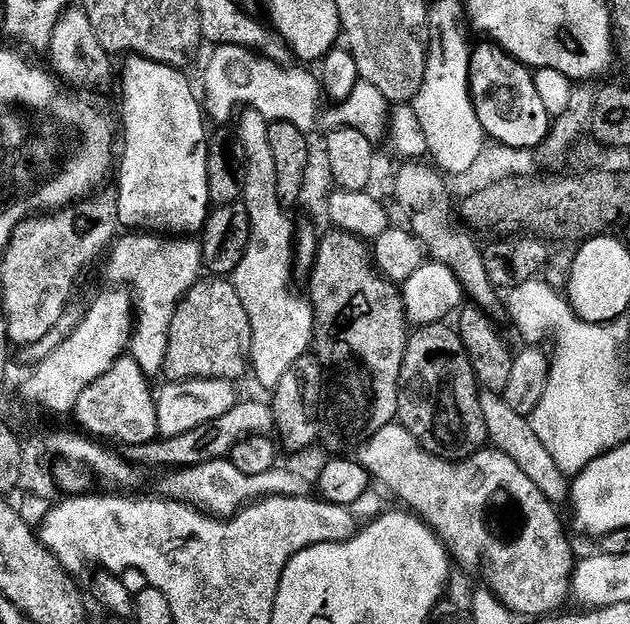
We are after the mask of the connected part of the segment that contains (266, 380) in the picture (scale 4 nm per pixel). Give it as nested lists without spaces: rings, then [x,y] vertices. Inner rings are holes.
[[[244,110],[239,113],[240,140],[244,143],[244,156],[248,159],[248,173],[242,176],[242,203],[248,211],[252,233],[246,254],[236,267],[230,279],[236,287],[238,298],[242,298],[242,306],[246,306],[246,314],[252,327],[252,354],[250,368],[256,371],[256,380],[267,390],[274,390],[278,382],[282,382],[282,374],[293,371],[297,367],[300,355],[309,351],[312,332],[316,328],[316,314],[311,303],[300,296],[292,296],[292,268],[294,269],[294,228],[292,220],[287,216],[285,205],[281,204],[276,193],[276,175],[274,174],[274,154],[270,154],[270,121],[257,112]]]

